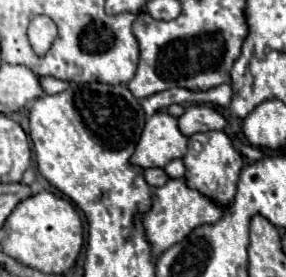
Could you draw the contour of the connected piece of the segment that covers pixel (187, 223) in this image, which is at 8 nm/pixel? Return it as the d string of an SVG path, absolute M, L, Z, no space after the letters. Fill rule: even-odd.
M168 179L166 185L156 187L152 193L154 201L150 213L144 217L144 229L154 255L160 255L164 249L182 241L194 227L202 223L216 223L224 213L224 207L218 201L202 195L196 189L190 189L184 179Z

